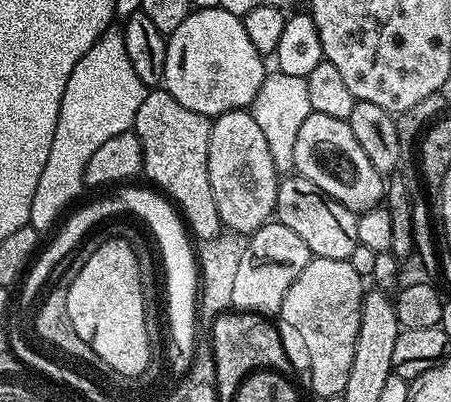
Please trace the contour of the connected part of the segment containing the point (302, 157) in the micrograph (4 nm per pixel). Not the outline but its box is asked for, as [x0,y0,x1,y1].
[293,113,386,212]

